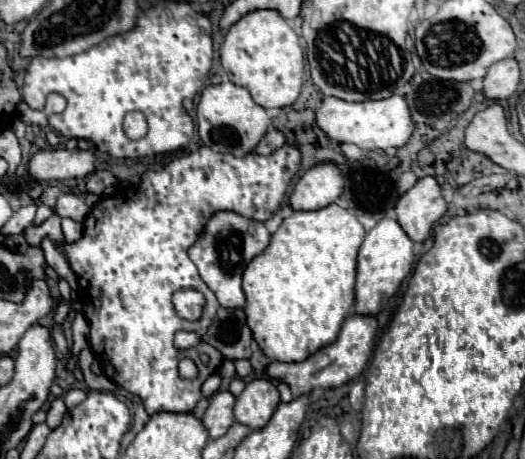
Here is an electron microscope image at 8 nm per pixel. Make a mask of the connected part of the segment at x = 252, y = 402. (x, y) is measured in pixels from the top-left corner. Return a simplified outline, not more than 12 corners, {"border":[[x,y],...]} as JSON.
{"border":[[253,379],[237,397],[235,421],[261,429],[279,401],[273,381]]}

